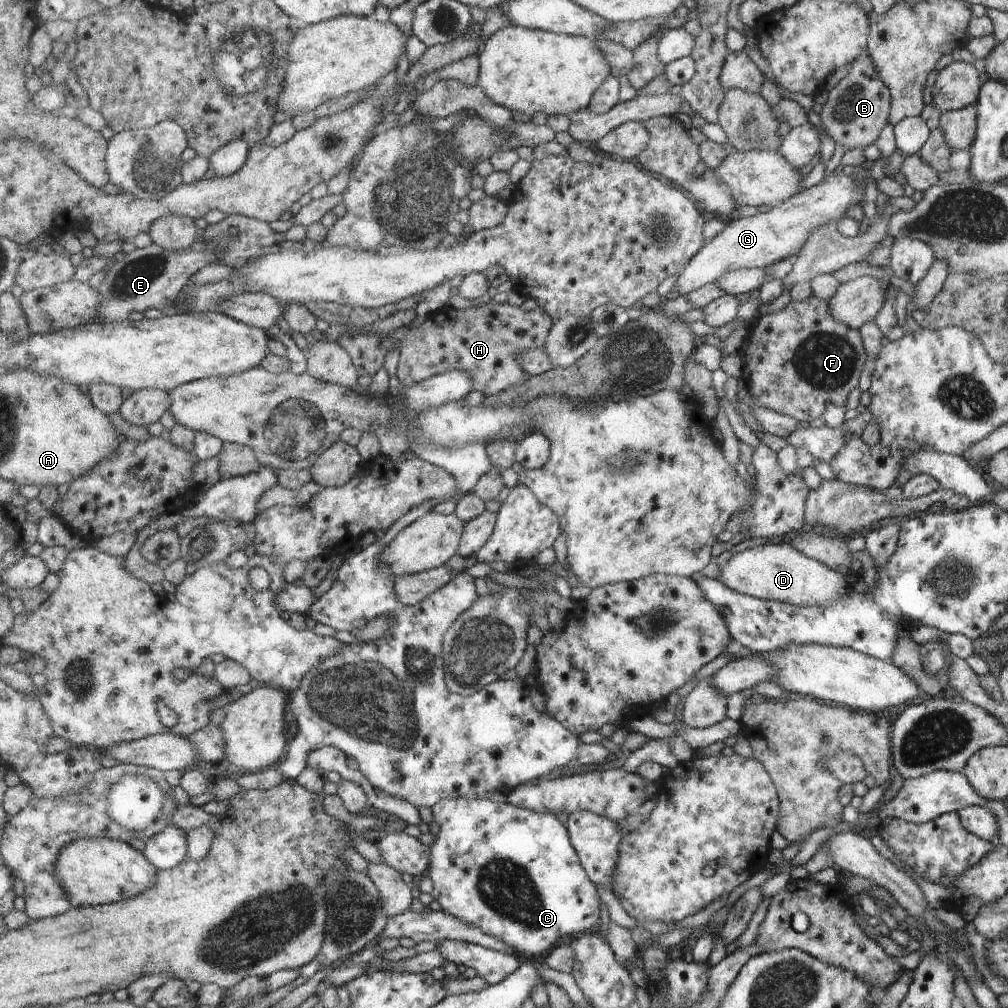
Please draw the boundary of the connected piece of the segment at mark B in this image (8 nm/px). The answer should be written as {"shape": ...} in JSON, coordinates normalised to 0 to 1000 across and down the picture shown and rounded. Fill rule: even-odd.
{"shape":[[[858,52],[847,58],[846,63],[840,65],[840,74],[814,94],[814,111],[813,119],[818,133],[830,144],[857,148],[871,137],[874,127],[881,122],[883,109],[883,91],[872,75],[870,69],[864,67],[863,56]]]}

